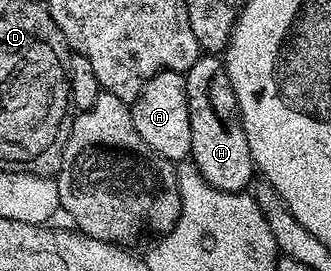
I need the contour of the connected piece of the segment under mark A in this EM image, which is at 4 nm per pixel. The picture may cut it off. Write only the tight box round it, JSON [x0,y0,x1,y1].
[130,72,191,162]

